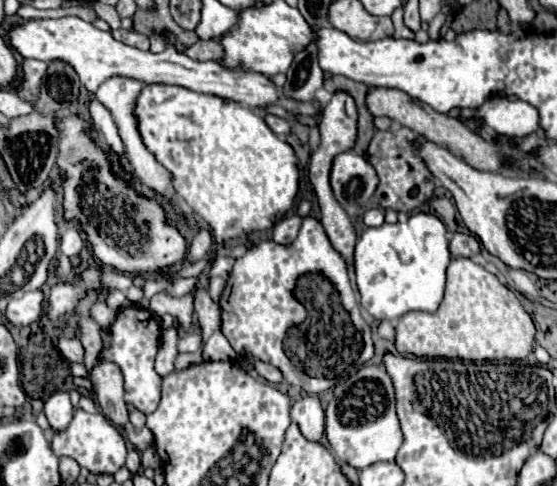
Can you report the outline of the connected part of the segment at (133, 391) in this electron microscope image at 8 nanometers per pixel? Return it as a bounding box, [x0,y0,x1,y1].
[99,303,161,415]

